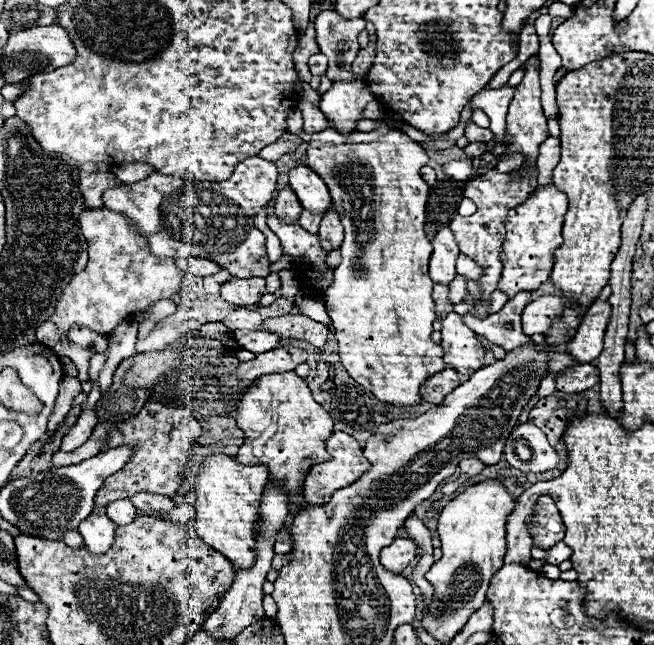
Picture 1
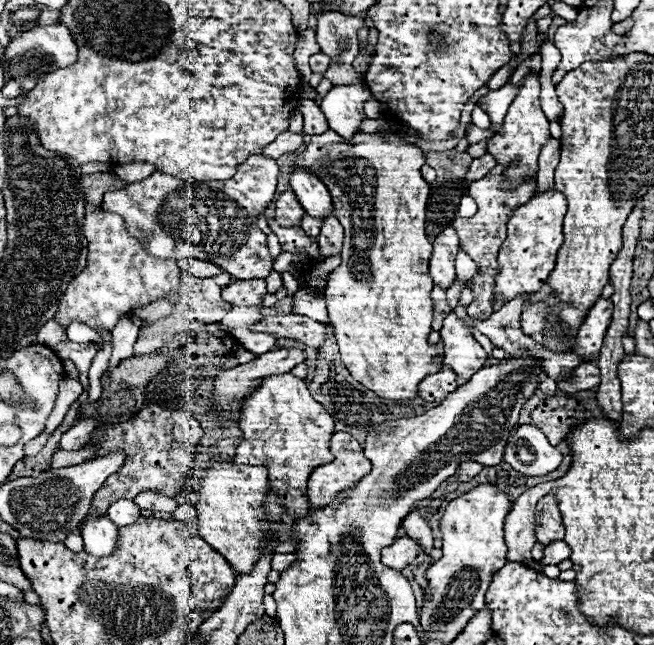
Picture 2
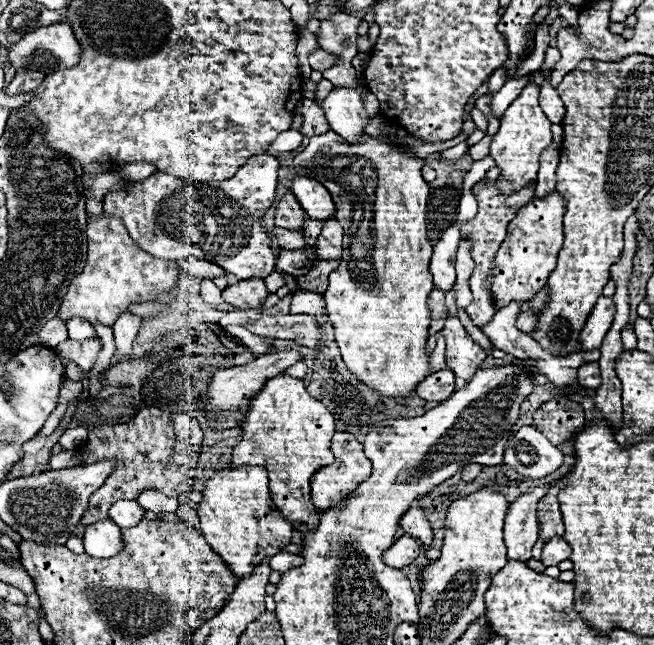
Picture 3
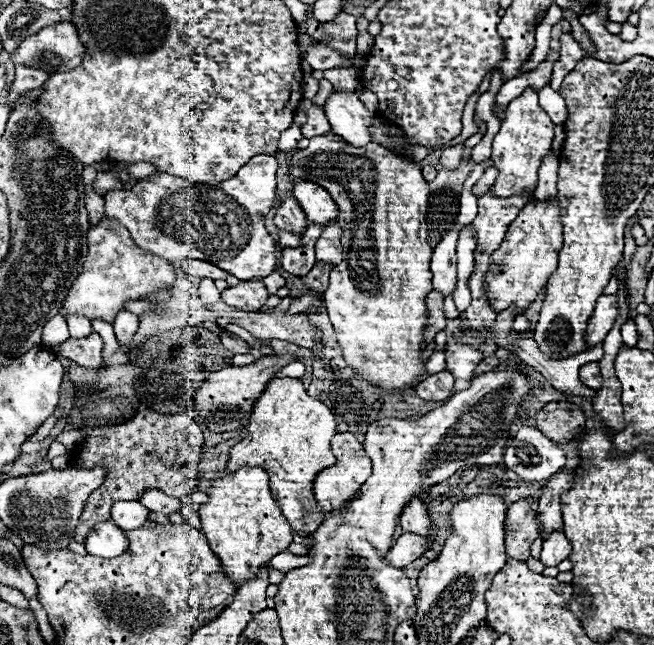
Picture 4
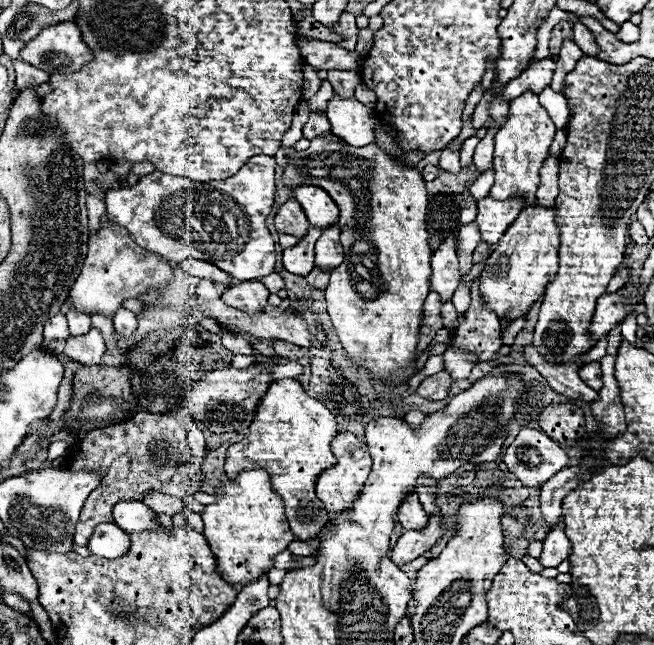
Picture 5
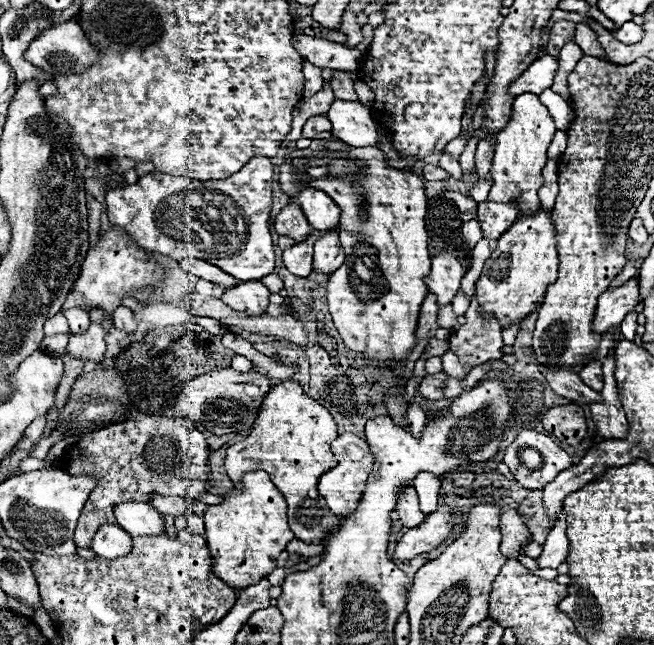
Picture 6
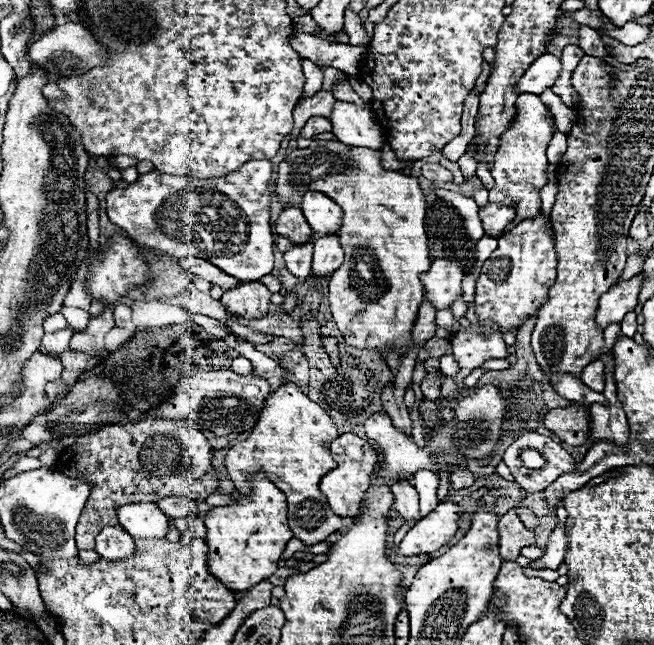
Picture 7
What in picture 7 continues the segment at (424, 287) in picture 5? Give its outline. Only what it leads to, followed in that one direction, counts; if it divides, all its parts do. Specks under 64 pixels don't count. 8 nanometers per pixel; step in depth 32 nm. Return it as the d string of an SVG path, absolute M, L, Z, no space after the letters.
M312 140L312 144L308 148L296 148L292 150L284 162L278 164L278 178L276 178L276 198L278 202L282 204L282 208L300 208L302 206L302 196L312 190L312 192L322 192L326 196L330 196L336 204L342 206L344 210L344 218L346 220L352 220L352 238L340 238L340 244L346 252L346 260L344 264L332 274L330 278L330 286L328 286L328 300L330 300L330 310L332 310L332 316L338 324L338 330L344 334L346 338L346 344L348 346L354 346L354 348L378 348L382 352L382 356L386 354L388 348L396 348L396 350L402 350L406 346L410 346L410 330L414 326L414 316L418 312L418 306L422 304L424 300L424 286L420 282L420 274L428 272L430 270L430 252L428 252L428 236L426 236L426 230L424 230L424 216L426 216L426 200L424 200L424 194L420 190L420 184L418 184L418 178L412 178L408 174L402 174L402 172L392 172L392 170L384 170L382 164L380 164L380 152L374 152L370 148L350 148L338 140Z

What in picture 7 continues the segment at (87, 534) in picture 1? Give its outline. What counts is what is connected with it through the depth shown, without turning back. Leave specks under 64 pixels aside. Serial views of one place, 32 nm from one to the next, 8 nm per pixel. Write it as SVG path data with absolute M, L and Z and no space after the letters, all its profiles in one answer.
M102 528L102 532L96 536L96 552L104 560L126 560L132 558L136 550L134 538L124 532L122 528Z

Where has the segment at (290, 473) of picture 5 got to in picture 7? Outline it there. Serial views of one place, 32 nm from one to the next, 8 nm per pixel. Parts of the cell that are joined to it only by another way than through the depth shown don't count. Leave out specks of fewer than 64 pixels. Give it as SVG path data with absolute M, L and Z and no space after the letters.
M286 384L268 396L252 436L228 450L226 468L240 494L248 494L252 490L248 478L254 476L254 472L268 472L268 478L288 498L288 524L294 536L306 546L312 546L324 542L344 524L344 520L332 512L326 496L320 492L322 474L336 468L330 454L330 444L336 438L338 432L332 418L318 404L308 400L308 396L302 394L296 384Z

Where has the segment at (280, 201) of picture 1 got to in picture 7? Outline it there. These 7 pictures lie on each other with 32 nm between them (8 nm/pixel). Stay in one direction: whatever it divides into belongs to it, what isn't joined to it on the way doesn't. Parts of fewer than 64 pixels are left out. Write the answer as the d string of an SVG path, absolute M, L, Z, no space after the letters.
M286 208L280 214L276 222L276 234L286 236L294 244L306 244L314 238L314 232L310 230L300 208Z

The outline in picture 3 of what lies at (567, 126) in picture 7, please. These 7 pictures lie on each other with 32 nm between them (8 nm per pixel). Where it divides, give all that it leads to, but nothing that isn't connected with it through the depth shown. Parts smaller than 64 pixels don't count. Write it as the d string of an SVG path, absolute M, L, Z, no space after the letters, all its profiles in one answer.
M544 80L544 86L540 88L540 106L552 124L562 124L562 120L566 116L566 108L564 108L564 102L560 100L560 96L556 94L556 90L550 86L548 80Z

